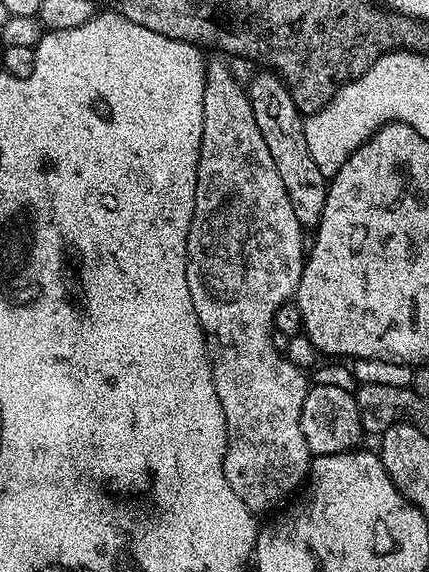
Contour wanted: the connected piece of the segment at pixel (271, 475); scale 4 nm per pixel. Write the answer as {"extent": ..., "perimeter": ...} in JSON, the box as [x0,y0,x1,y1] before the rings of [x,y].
{"extent":[187,60,313,515],"perimeter":[[[208,60],[203,74],[203,130],[197,163],[197,195],[187,236],[187,278],[189,279],[189,295],[193,299],[193,307],[197,311],[197,319],[201,323],[203,337],[207,341],[207,356],[211,359],[213,387],[217,391],[217,399],[221,399],[221,411],[225,411],[225,427],[227,428],[227,450],[223,460],[225,479],[229,487],[233,487],[233,495],[237,495],[237,499],[241,499],[241,503],[245,503],[247,509],[256,515],[262,515],[266,509],[273,508],[278,501],[286,502],[288,500],[286,497],[299,484],[302,486],[308,480],[311,471],[313,454],[309,443],[305,443],[305,435],[301,432],[301,407],[305,403],[305,395],[309,388],[308,374],[298,369],[280,350],[275,348],[272,326],[277,309],[294,298],[299,286],[305,260],[305,241],[303,245],[305,229],[300,225],[297,215],[293,215],[293,203],[289,203],[285,183],[281,183],[281,175],[277,175],[277,167],[273,164],[273,155],[269,155],[269,147],[265,147],[265,139],[261,139],[261,131],[257,128],[257,119],[253,119],[253,107],[249,103],[244,86],[241,81],[239,85],[238,79],[231,74],[230,67],[226,65],[228,62],[223,61]]]}

